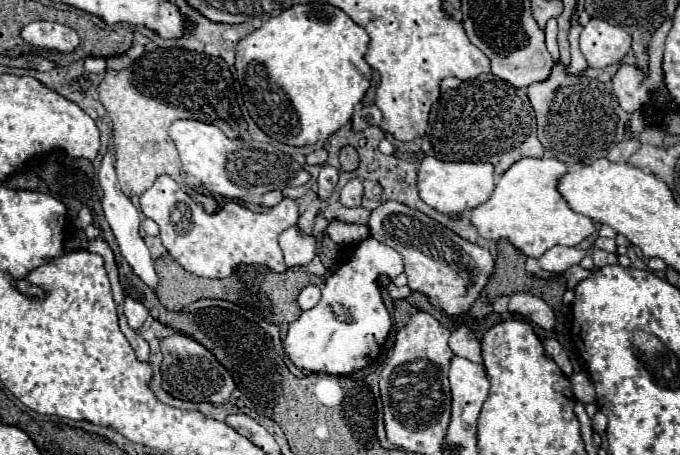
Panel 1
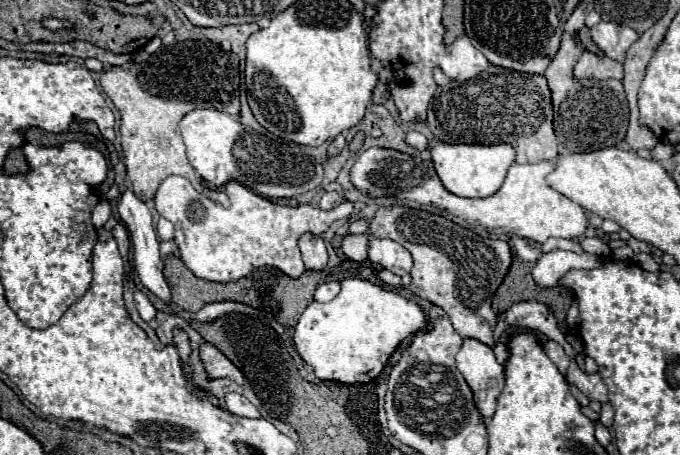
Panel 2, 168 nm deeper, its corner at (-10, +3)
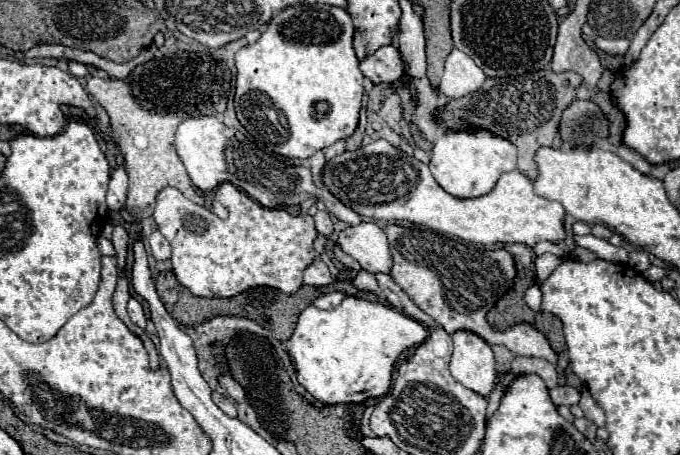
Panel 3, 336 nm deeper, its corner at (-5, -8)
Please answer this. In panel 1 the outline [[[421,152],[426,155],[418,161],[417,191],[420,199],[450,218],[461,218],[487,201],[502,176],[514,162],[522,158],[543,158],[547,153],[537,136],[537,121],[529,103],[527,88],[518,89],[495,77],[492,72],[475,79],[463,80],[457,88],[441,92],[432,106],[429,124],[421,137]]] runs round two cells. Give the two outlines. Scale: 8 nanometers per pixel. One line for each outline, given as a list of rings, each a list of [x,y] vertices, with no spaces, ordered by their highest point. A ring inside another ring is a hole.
[[[492,72],[463,80],[457,88],[441,92],[432,106],[429,124],[421,141],[421,152],[426,156],[446,162],[490,162],[498,177],[519,159],[543,158],[547,155],[538,140],[537,121],[529,103],[527,88],[518,89],[495,77]]]
[[[426,156],[418,161],[417,191],[420,199],[450,218],[461,218],[487,201],[496,188],[498,176],[490,162],[446,162]]]

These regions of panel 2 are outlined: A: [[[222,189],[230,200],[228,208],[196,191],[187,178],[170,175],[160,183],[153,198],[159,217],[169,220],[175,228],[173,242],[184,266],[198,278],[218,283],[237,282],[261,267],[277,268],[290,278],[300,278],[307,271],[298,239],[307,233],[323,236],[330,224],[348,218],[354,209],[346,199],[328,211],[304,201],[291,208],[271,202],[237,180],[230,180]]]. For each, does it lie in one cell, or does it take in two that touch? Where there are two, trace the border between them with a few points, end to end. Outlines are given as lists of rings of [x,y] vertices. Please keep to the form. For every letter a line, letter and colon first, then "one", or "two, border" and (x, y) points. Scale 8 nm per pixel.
A: one

